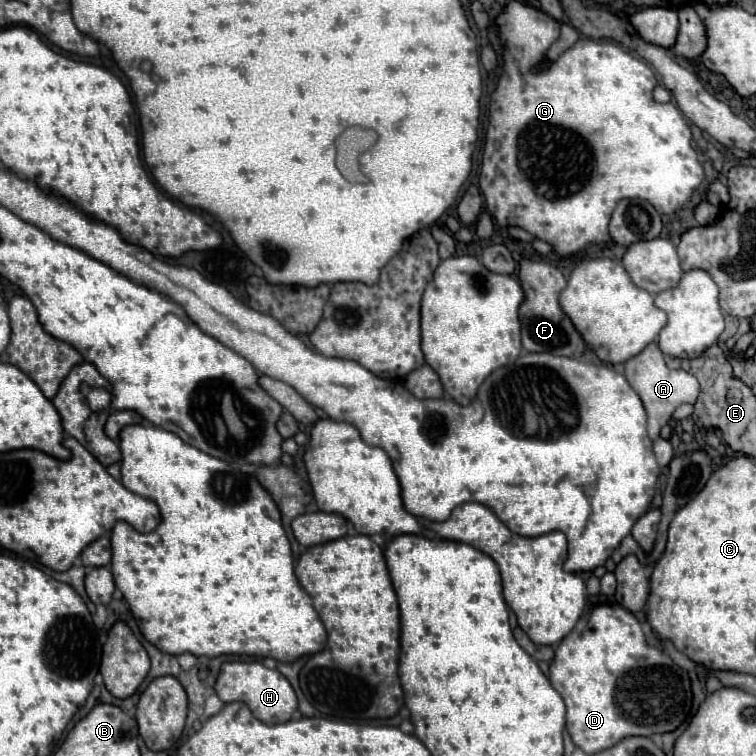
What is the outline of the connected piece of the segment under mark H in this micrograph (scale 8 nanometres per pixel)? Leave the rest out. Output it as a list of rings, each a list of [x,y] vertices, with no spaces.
[[[227,661],[221,665],[221,673],[215,683],[215,691],[221,701],[243,701],[249,705],[251,713],[259,717],[263,723],[285,723],[291,719],[293,711],[297,709],[297,695],[291,683],[277,671],[265,667],[262,661]]]

